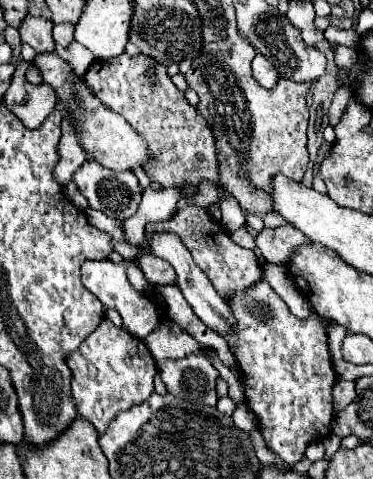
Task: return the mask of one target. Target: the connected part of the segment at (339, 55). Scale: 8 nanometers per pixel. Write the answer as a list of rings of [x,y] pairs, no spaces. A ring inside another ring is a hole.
[[[337,46],[337,50],[335,50],[335,64],[337,64],[341,70],[349,70],[355,62],[357,62],[357,52],[355,52],[353,48]]]

